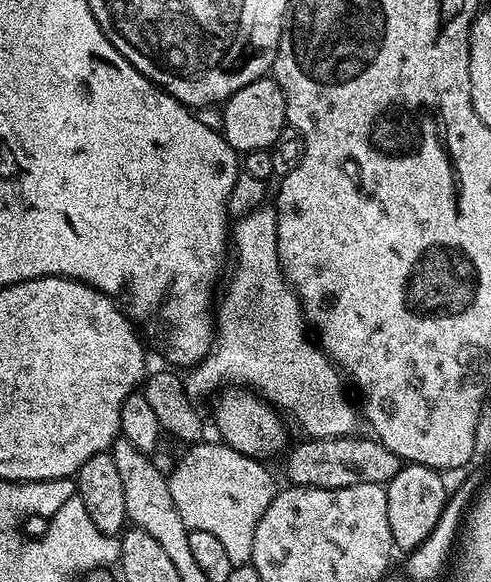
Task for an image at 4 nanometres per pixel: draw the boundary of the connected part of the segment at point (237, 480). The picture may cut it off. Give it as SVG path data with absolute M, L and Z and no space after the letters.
M201 440L189 445L181 456L172 474L167 475L170 496L174 496L174 508L178 508L178 516L182 516L182 524L188 530L210 532L215 536L227 554L233 566L247 566L251 563L254 552L254 528L258 528L258 520L262 520L262 512L270 508L274 496L278 493L276 478L267 470L265 463L259 458L251 458L234 448L224 445L223 441L208 442Z

